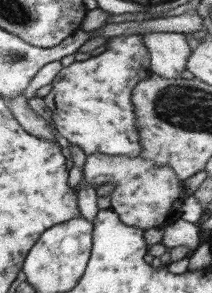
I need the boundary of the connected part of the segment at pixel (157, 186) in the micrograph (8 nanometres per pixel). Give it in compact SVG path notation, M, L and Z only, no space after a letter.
M92 153L88 155L83 176L89 184L96 184L98 190L105 188L107 184L113 184L114 189L109 194L112 199L111 209L120 215L121 221L124 221L125 225L140 227L142 230L146 230L174 222L177 219L177 211L179 211L183 200L186 198L183 184L175 177L171 167L159 167L153 164L153 160L148 160L141 156L129 157Z

